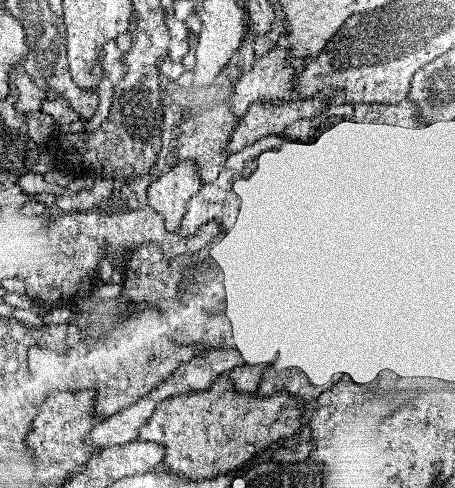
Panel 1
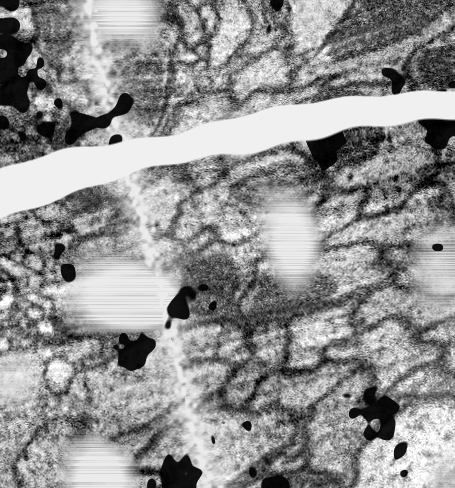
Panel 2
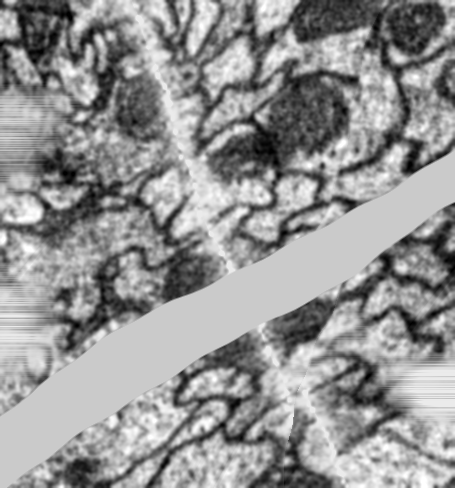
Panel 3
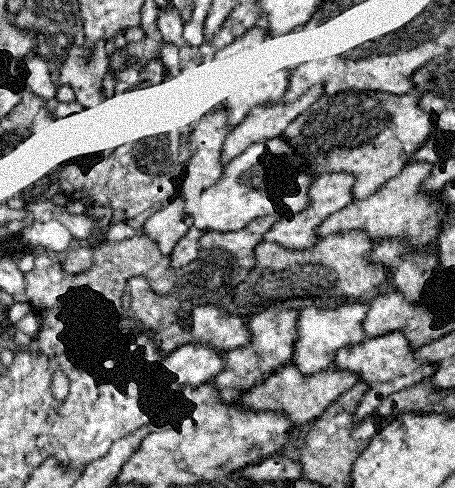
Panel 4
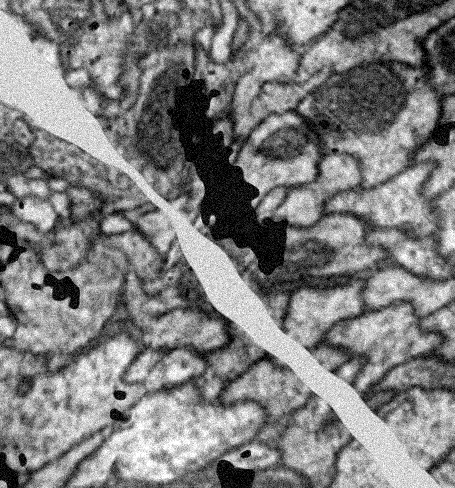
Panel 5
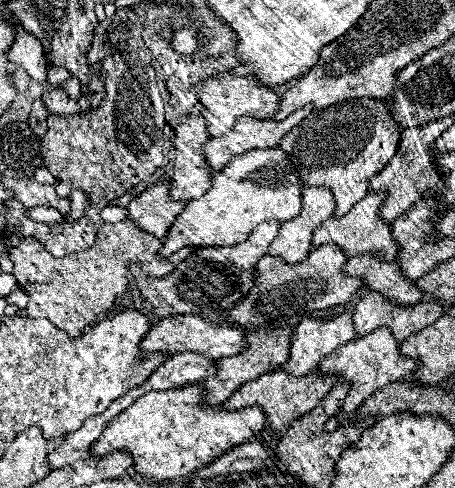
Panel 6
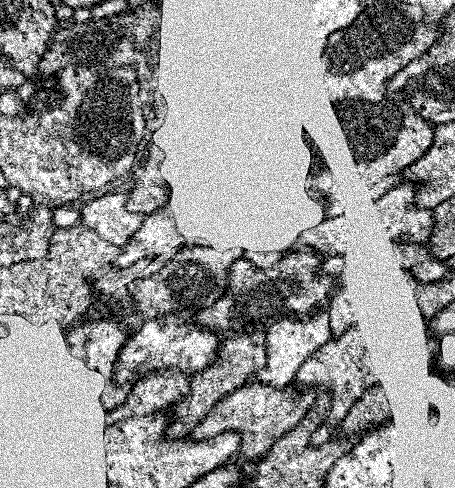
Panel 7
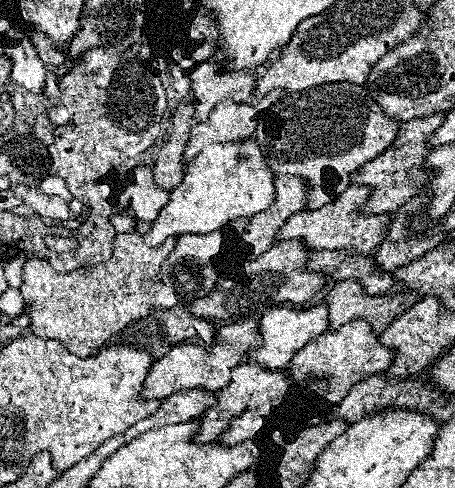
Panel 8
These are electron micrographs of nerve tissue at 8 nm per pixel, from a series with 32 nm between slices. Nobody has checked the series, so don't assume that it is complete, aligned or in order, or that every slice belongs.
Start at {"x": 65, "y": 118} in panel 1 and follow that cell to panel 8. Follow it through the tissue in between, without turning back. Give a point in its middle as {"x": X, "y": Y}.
{"x": 62, "y": 115}

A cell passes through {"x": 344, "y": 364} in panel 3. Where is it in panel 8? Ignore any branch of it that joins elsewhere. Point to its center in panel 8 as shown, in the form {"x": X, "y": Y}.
{"x": 268, "y": 395}

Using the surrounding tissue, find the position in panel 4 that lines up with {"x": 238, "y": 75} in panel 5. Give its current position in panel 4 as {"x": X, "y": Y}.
{"x": 215, "y": 50}

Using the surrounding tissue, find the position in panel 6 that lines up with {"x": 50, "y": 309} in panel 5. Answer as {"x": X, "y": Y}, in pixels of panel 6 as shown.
{"x": 61, "y": 283}

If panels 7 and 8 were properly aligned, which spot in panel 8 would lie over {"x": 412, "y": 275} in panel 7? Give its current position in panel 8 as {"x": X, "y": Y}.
{"x": 366, "y": 284}

